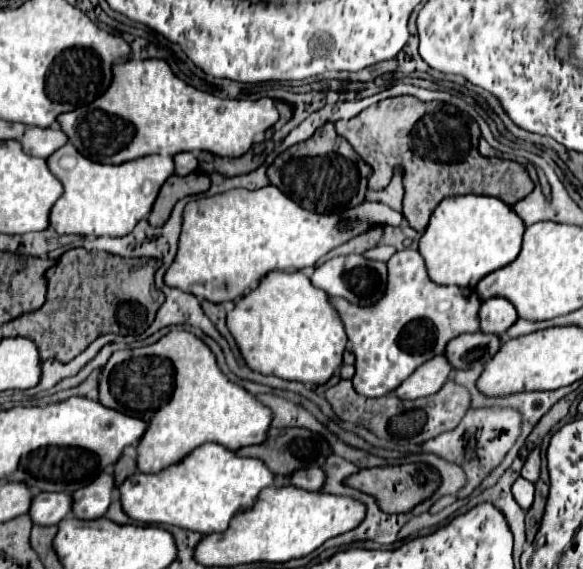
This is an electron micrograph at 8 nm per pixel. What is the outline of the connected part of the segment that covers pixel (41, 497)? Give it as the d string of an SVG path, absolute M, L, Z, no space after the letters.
M41 492L35 496L31 506L31 520L35 524L53 526L59 524L73 512L73 496L67 492Z

